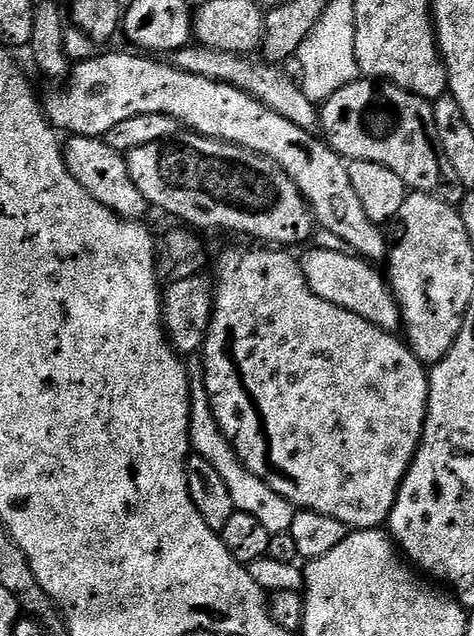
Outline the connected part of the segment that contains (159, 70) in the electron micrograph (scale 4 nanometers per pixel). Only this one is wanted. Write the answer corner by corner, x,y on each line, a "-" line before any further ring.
111,52
108,56
99,54
93,60
72,67
66,81
67,88
49,93
47,100
45,96
47,121
52,128
71,136
103,138
113,126
126,122
128,118
137,118
137,114
172,116
194,135
236,144
273,161
307,199
311,215
322,231
337,234
341,242
351,247
354,255
368,262
386,261
389,240
383,237
384,229
365,214
353,191
353,182
349,182
347,164
330,144
315,132
293,126
289,118
281,118
281,114
237,90
237,86
201,78
181,71
172,63
158,64
155,61
158,59
127,52

